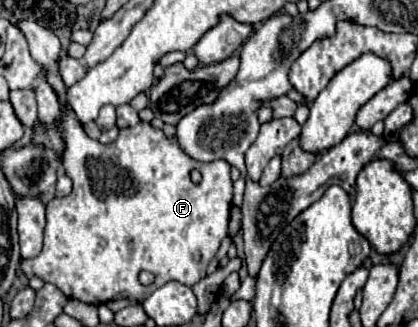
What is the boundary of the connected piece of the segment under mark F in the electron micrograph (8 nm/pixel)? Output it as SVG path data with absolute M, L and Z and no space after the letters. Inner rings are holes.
M27 20L27 22L21 22L21 24L17 24L17 26L23 30L23 34L25 34L27 42L29 42L31 56L35 58L35 62L37 62L41 68L47 66L47 70L51 70L51 74L47 74L45 80L49 82L49 86L55 90L55 94L57 94L59 100L61 100L59 130L61 130L61 134L63 134L63 142L65 142L63 168L65 168L67 176L73 180L73 190L71 190L69 196L65 196L65 198L53 198L53 200L49 202L49 206L47 206L47 226L45 226L45 244L43 244L43 250L41 250L41 254L39 254L37 258L33 258L33 260L23 260L23 262L21 262L21 270L23 270L23 274L25 274L27 278L39 276L39 278L45 280L45 282L55 284L55 286L57 286L67 298L75 298L75 300L81 300L81 302L87 302L87 304L95 304L95 306L97 306L97 304L103 304L103 302L119 300L119 298L125 298L125 296L127 296L127 298L143 300L143 298L147 298L147 294L151 294L153 290L157 290L159 286L163 286L163 284L167 284L167 282L171 282L171 280L181 282L181 284L185 284L185 286L193 286L193 284L197 284L197 282L205 276L207 264L209 264L211 258L217 254L219 244L221 244L223 238L227 236L229 212L231 212L231 198L233 198L231 166L227 166L227 162L223 162L223 160L215 160L215 162L195 162L191 156L187 156L187 154L179 148L179 144L177 144L175 138L169 140L161 130L153 128L153 126L147 124L147 122L139 122L139 124L133 126L133 128L123 128L113 144L101 144L101 142L89 138L89 136L85 134L81 122L75 118L75 114L71 114L71 110L67 110L67 106L63 106L63 98L67 98L67 86L63 86L63 80L59 78L59 74L55 74L55 58L61 56L61 46L59 46L57 36L55 36L51 30L39 26L37 22L29 22L29 20ZM193 168L197 168L197 170L203 174L201 184L193 184L193 182L191 182L189 172L191 172ZM141 270L147 270L147 272L151 272L151 274L155 276L155 282L153 282L151 286L143 286L143 284L139 282L137 276L139 276Z

